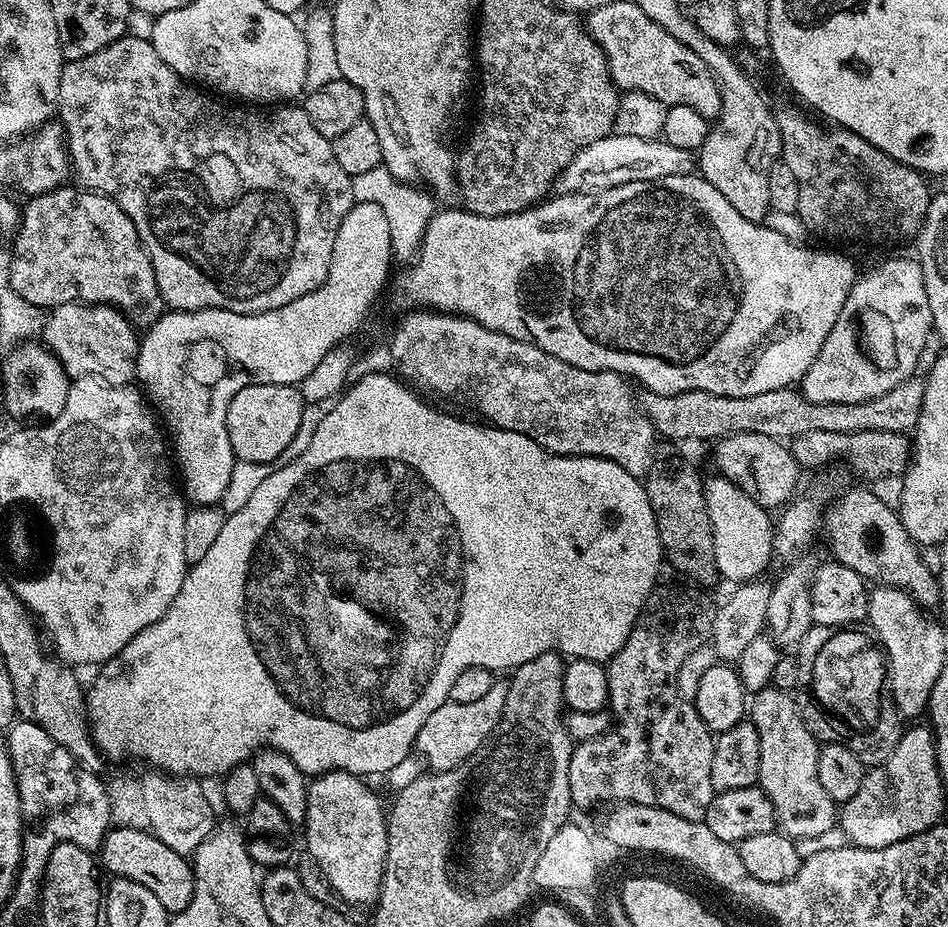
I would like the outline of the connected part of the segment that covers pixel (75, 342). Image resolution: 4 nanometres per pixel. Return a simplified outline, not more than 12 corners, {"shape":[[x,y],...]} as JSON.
{"shape":[[111,304],[51,309],[42,340],[68,377],[128,386],[138,336]]}

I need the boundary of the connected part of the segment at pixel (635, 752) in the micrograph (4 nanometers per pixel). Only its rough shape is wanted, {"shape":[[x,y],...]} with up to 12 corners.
{"shape":[[653,591],[607,661],[620,721],[570,758],[573,805],[703,820],[713,732],[674,687],[709,643]]}

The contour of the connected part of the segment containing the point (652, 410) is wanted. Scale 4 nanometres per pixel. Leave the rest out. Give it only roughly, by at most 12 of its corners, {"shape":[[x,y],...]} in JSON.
{"shape":[[924,376],[857,404],[795,387],[746,398],[658,394],[638,403],[661,437],[915,429]]}

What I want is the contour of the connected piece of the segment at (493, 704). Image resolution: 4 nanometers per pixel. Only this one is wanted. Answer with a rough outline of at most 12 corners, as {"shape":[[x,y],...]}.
{"shape":[[507,683],[478,702],[447,700],[414,745],[444,771],[475,755],[499,727]]}

